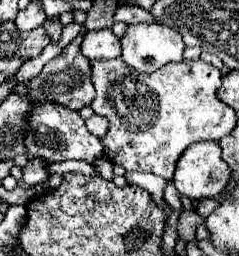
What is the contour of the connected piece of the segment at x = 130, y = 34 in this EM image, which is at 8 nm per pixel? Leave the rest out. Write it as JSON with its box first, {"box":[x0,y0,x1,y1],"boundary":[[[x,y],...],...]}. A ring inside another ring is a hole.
{"box":[120,24,184,72],"boundary":[[[130,24],[124,32],[124,36],[120,38],[120,46],[122,46],[122,60],[134,68],[136,72],[154,72],[158,68],[162,68],[164,64],[170,62],[182,62],[182,52],[184,52],[184,40],[180,36],[180,32],[162,26],[162,24]]]}

